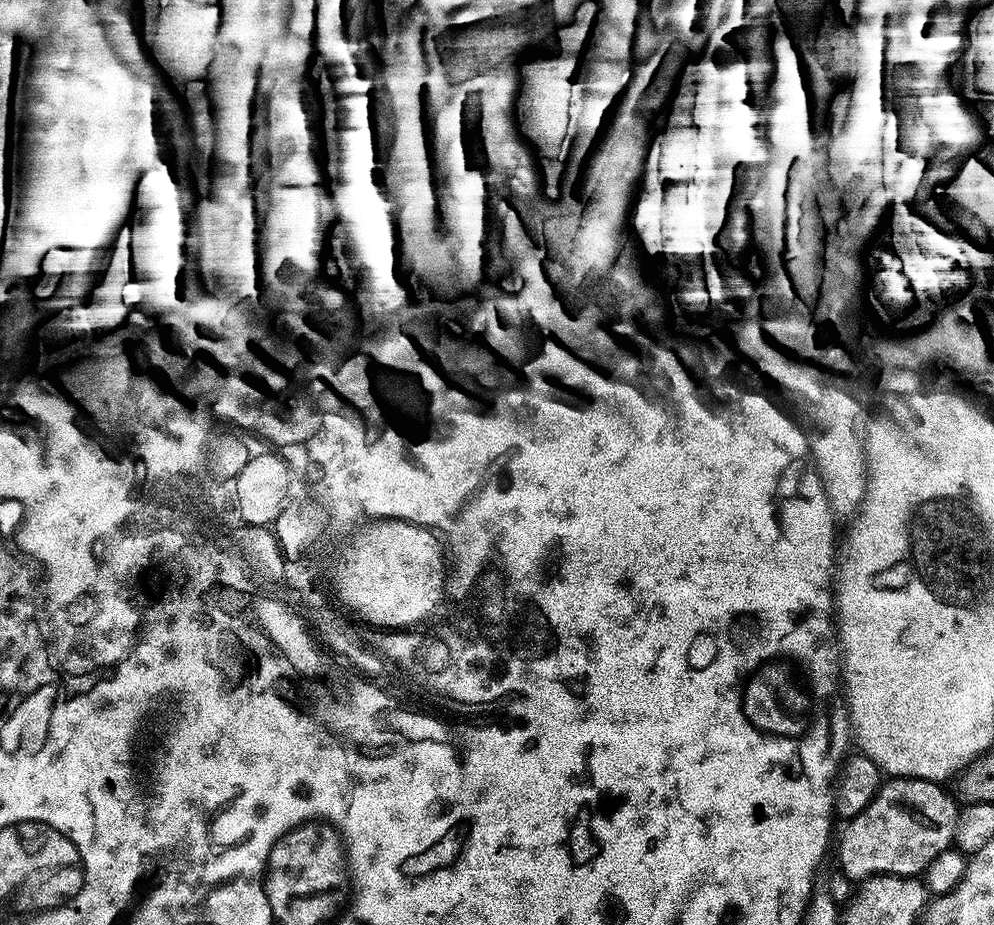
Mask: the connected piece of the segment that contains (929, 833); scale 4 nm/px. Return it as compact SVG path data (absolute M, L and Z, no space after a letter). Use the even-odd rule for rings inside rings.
M889 779L866 810L847 821L848 829L840 840L839 869L843 875L853 882L874 876L923 877L930 862L953 847L961 809L953 793L944 788L934 780Z

